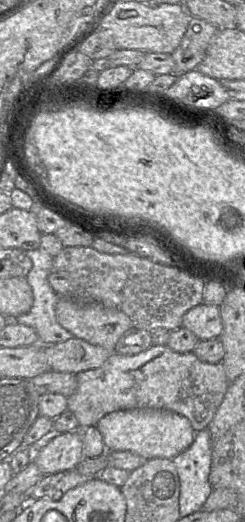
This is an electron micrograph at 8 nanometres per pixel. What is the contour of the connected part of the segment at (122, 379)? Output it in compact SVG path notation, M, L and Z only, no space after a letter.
M152 345L135 355L113 352L100 367L77 373L75 376L77 388L67 397L67 409L74 413L80 428L96 426L102 417L118 410L155 408L185 416L195 432L198 432L208 428L229 385L221 362L215 364L203 362L194 352L179 353L167 345Z

